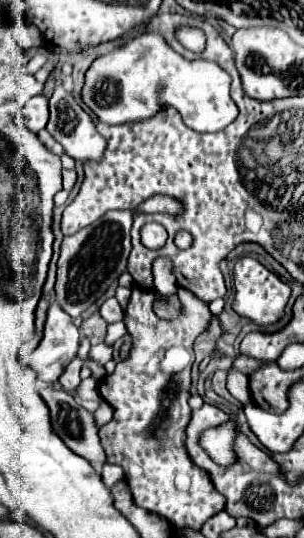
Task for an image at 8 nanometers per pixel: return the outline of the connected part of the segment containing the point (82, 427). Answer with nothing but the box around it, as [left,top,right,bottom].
[48,407,106,471]

